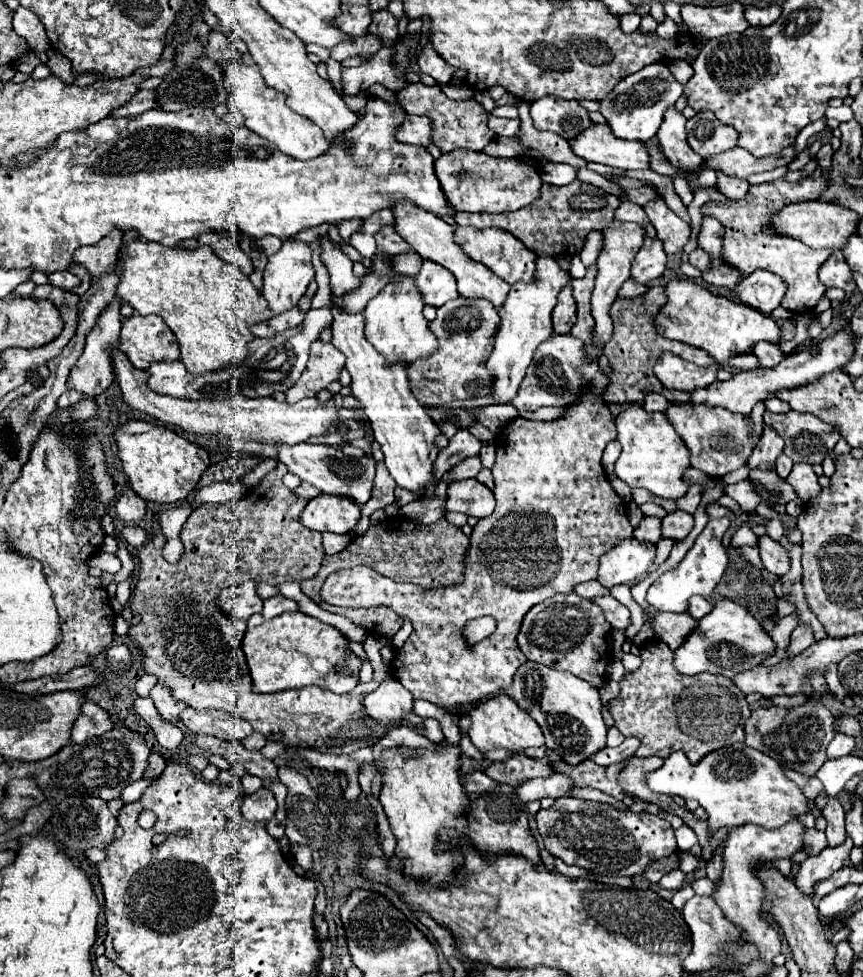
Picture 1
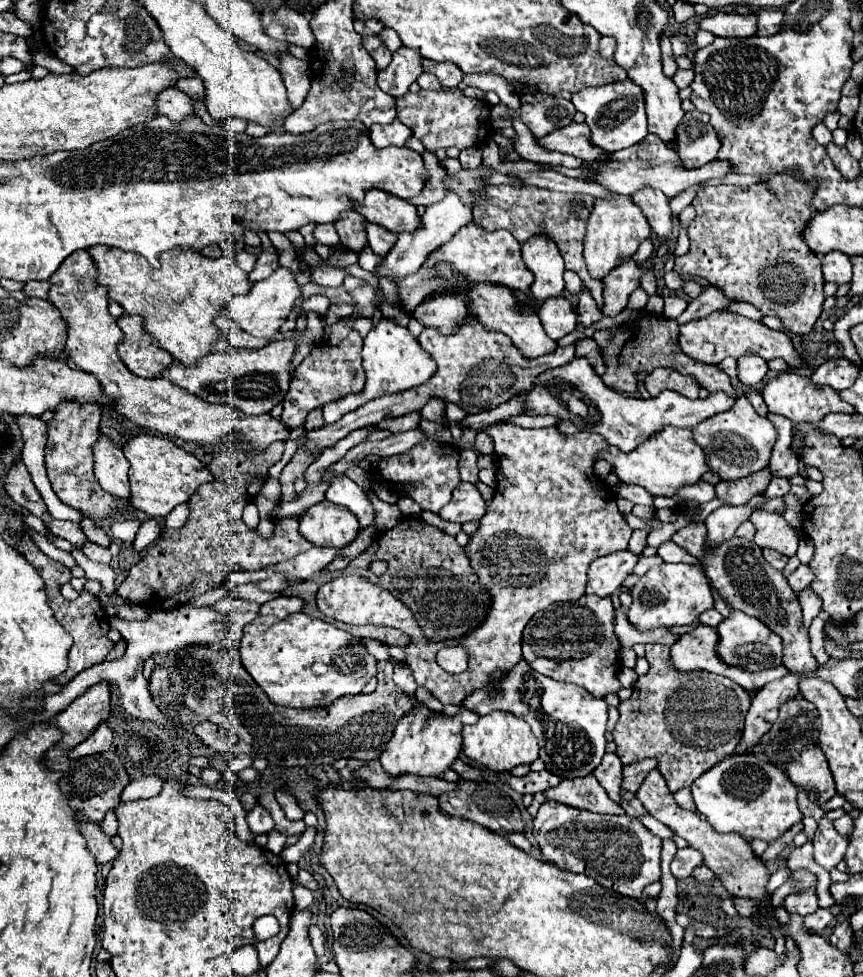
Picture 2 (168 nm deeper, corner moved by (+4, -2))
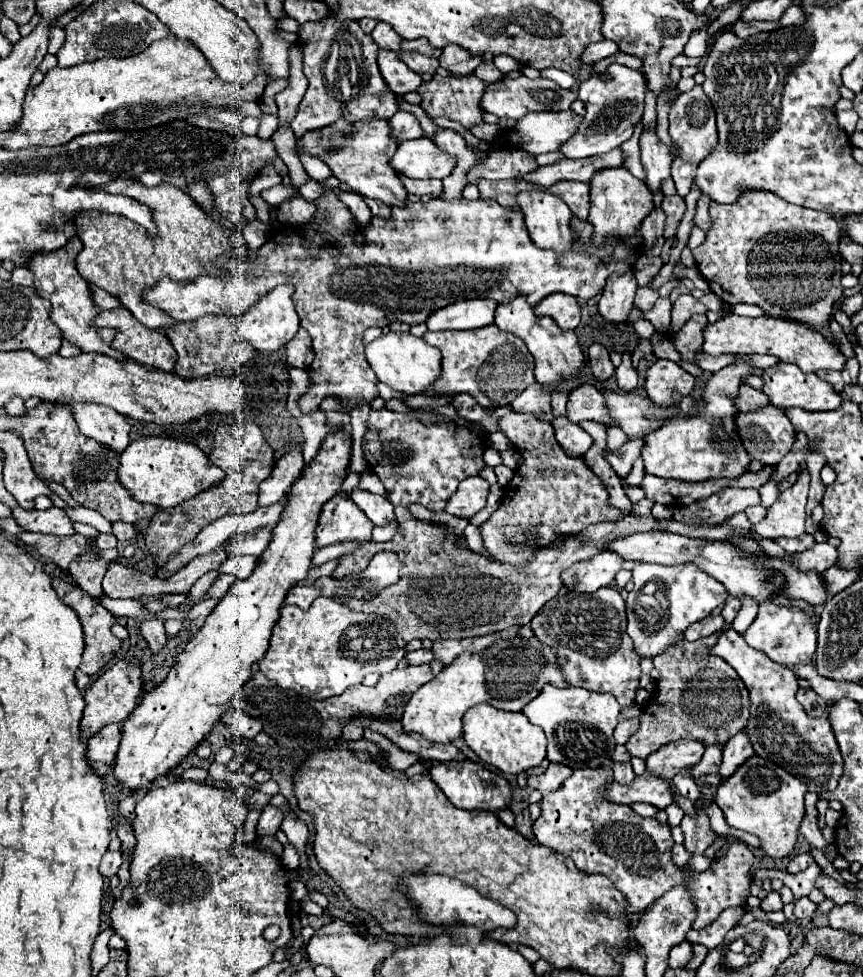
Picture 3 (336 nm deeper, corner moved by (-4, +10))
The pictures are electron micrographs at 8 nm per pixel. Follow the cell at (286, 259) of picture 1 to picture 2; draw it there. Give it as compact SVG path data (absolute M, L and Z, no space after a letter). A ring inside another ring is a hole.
M279 267L275 269L275 273L271 277L267 277L265 281L257 281L253 283L251 291L247 295L237 295L231 301L229 307L229 317L249 335L253 337L267 337L267 339L275 339L275 335L279 333L279 327L283 325L283 321L287 319L287 315L291 313L295 301L301 297L301 287L297 285L293 271Z

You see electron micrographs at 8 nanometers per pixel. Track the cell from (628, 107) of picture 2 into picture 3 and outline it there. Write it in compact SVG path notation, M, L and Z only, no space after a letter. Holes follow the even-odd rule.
M611 63L605 73L591 71L591 77L581 83L579 99L585 103L587 113L585 113L585 119L583 119L577 135L573 135L571 141L563 143L563 147L561 147L563 155L569 159L603 155L603 153L619 147L633 135L635 125L643 117L645 91L647 91L647 81L643 79L643 73L629 69L625 65L619 65L619 63ZM605 73L611 75L611 79L603 79Z

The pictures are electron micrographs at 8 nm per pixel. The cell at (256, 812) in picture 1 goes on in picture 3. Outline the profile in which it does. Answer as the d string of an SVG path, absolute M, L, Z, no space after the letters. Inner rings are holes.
M265 805L257 823L257 835L275 835L283 821L283 811L273 805Z

